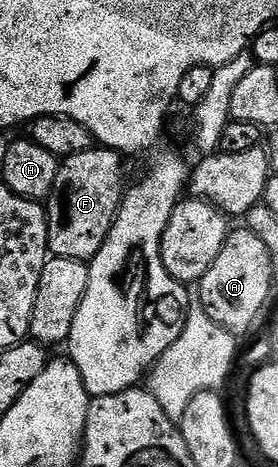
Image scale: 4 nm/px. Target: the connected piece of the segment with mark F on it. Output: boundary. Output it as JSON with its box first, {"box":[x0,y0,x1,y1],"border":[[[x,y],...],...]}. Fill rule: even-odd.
{"box":[45,147,123,262],"border":[[[102,147],[62,158],[57,183],[45,202],[51,257],[90,262],[101,251],[123,202],[123,161],[116,149]]]}

